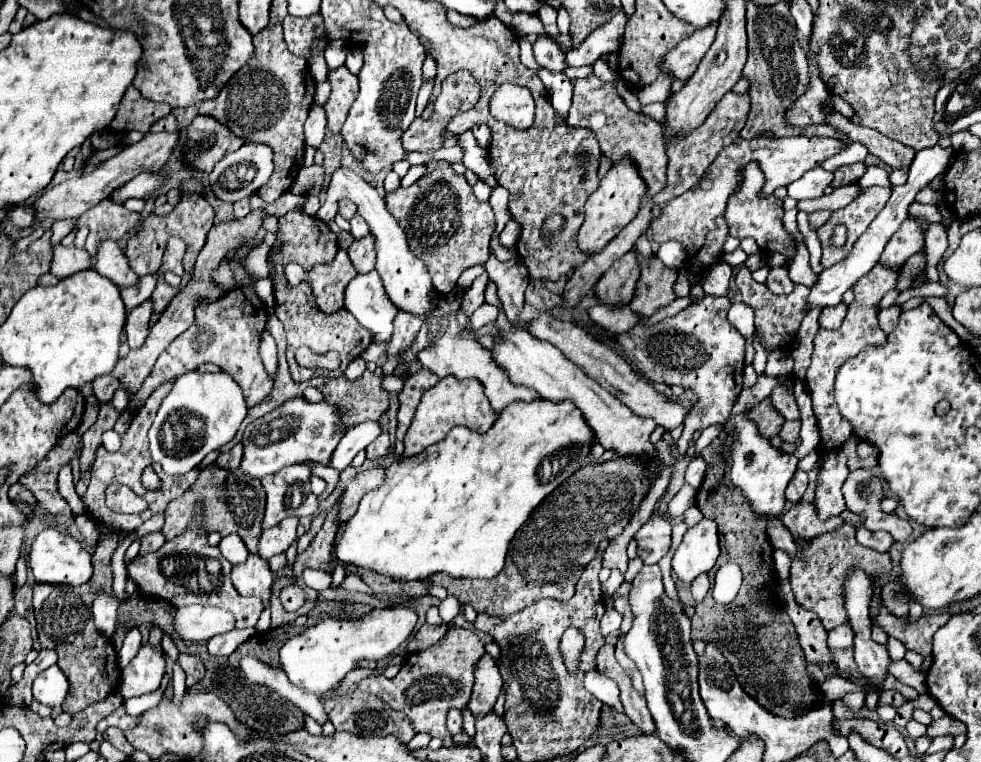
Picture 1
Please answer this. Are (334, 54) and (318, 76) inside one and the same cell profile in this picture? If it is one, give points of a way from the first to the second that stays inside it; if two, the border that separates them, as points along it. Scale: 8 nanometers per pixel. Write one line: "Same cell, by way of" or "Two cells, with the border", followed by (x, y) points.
Two cells, with the border (328, 41), (327, 47), (324, 51), (324, 59), (327, 63), (327, 68), (330, 71)

